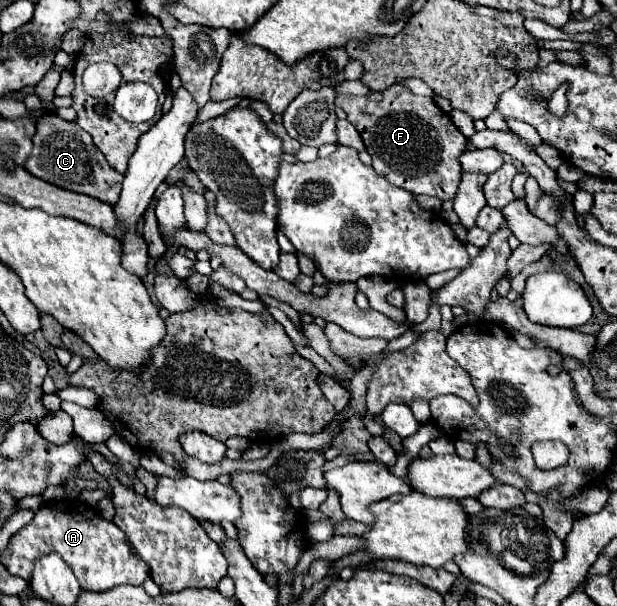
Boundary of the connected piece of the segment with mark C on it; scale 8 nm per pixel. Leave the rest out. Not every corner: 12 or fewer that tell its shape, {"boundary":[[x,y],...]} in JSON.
{"boundary":[[38,120],[24,164],[58,188],[118,202],[118,172],[76,122]]}

